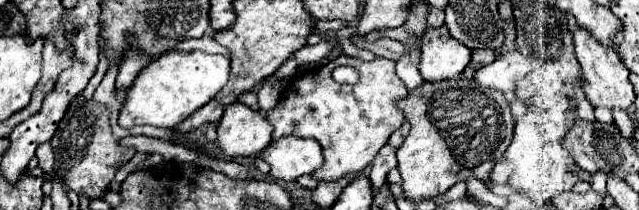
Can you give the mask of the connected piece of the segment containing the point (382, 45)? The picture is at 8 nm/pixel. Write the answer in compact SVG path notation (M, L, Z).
M355 36L351 42L353 42L357 48L369 50L369 52L373 52L375 56L381 56L381 58L399 60L399 56L405 54L405 46L403 46L399 40L391 40L391 38L379 38L379 40L375 40L375 42L367 42L365 36Z

